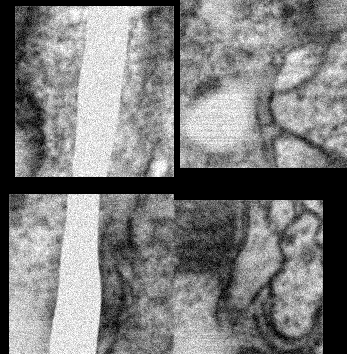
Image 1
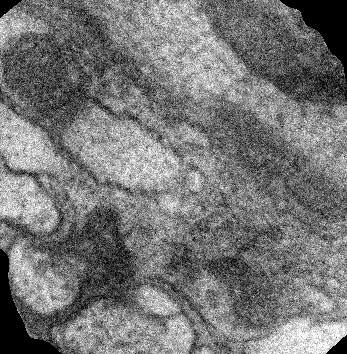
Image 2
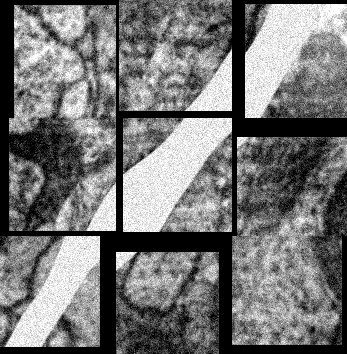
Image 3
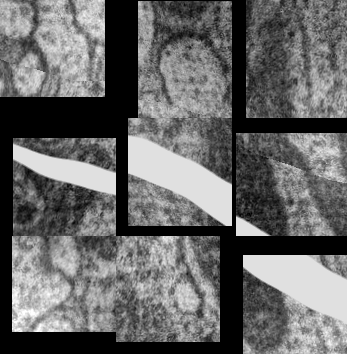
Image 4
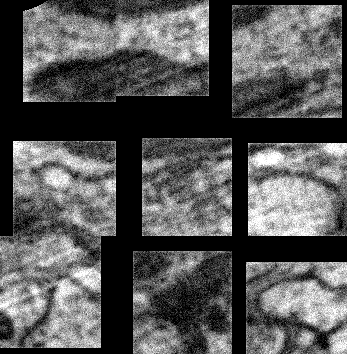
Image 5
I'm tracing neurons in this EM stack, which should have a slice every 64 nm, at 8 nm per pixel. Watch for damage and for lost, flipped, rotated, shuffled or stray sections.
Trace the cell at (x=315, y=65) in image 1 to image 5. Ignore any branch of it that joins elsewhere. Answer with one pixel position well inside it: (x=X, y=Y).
(x=94, y=280)

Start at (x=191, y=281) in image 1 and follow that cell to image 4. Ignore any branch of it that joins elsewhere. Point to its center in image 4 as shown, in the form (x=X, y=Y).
(x=193, y=83)

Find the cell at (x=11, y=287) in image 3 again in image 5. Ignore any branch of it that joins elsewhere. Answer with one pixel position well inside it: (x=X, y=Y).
(x=304, y=300)

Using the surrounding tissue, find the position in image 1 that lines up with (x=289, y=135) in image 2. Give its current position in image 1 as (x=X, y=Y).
(x=48, y=240)

